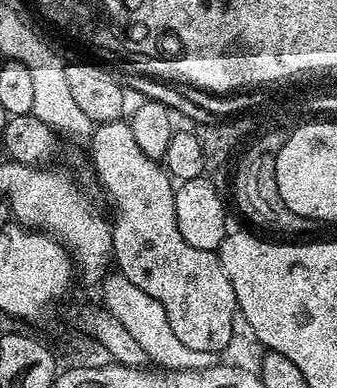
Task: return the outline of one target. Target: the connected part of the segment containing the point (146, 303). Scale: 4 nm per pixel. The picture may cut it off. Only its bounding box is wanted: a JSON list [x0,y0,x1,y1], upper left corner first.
[100,272,219,370]

